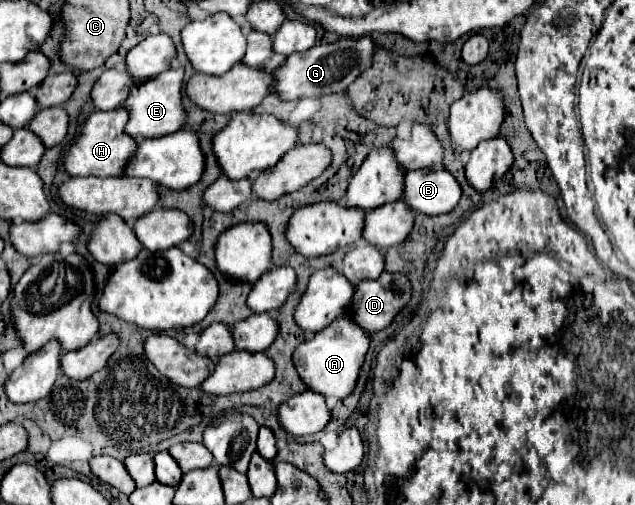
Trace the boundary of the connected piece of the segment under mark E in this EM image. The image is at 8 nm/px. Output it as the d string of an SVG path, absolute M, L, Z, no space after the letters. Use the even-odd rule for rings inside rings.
M172 68L136 86L124 104L130 110L126 132L134 138L156 138L156 136L164 136L180 130L184 126L182 82L184 82L184 68Z

